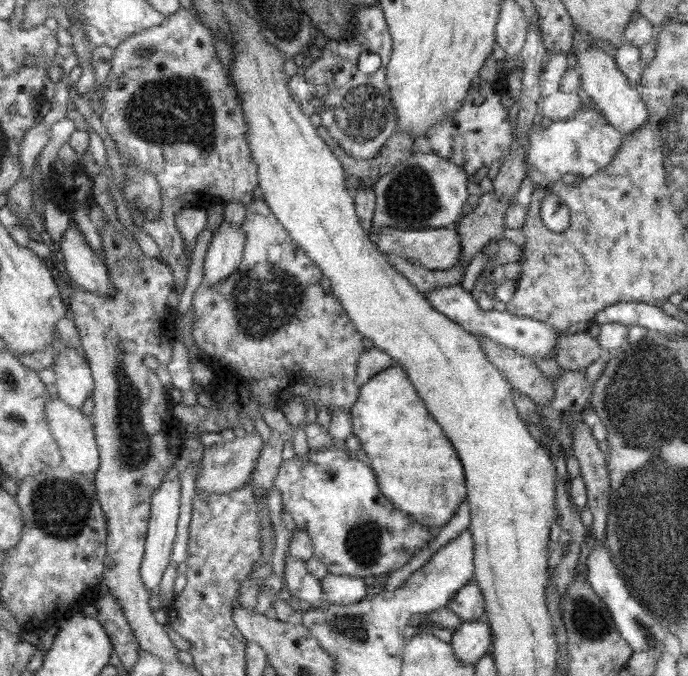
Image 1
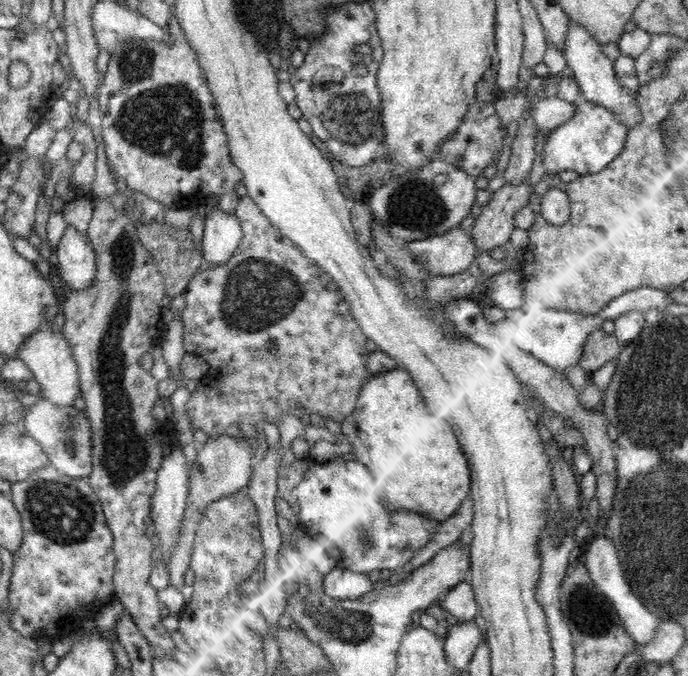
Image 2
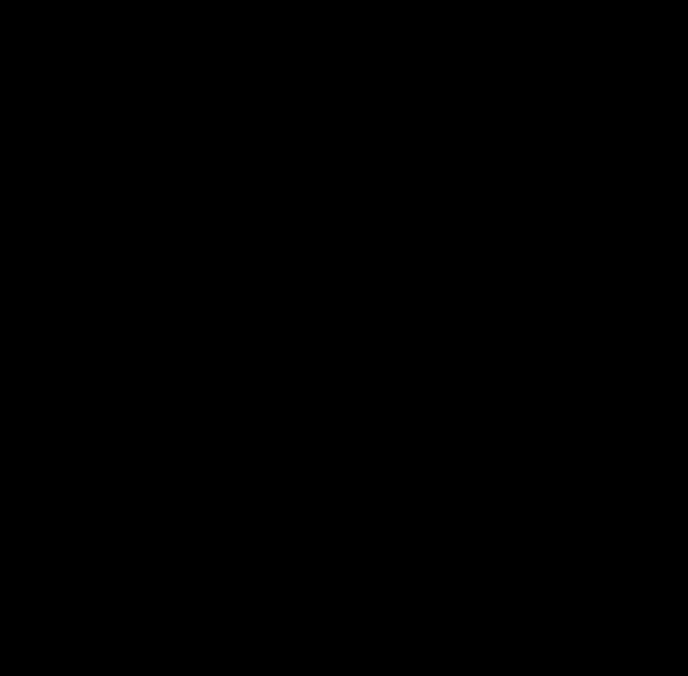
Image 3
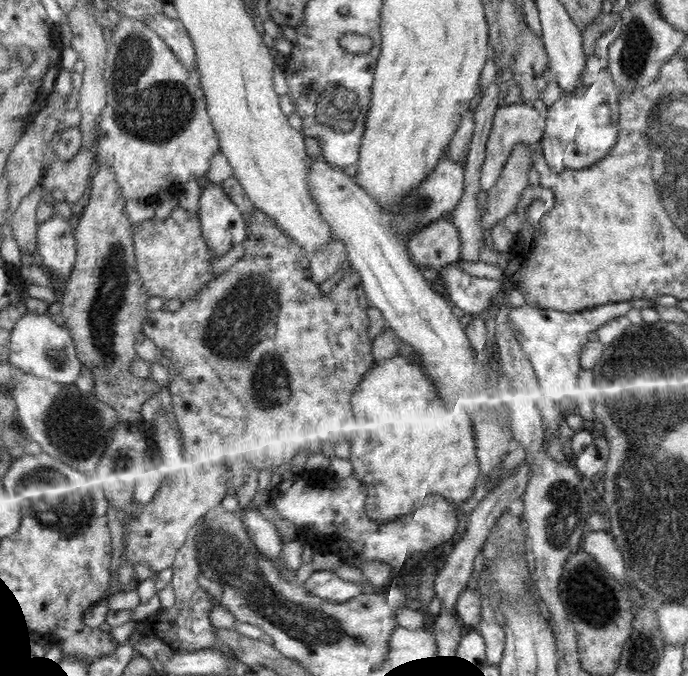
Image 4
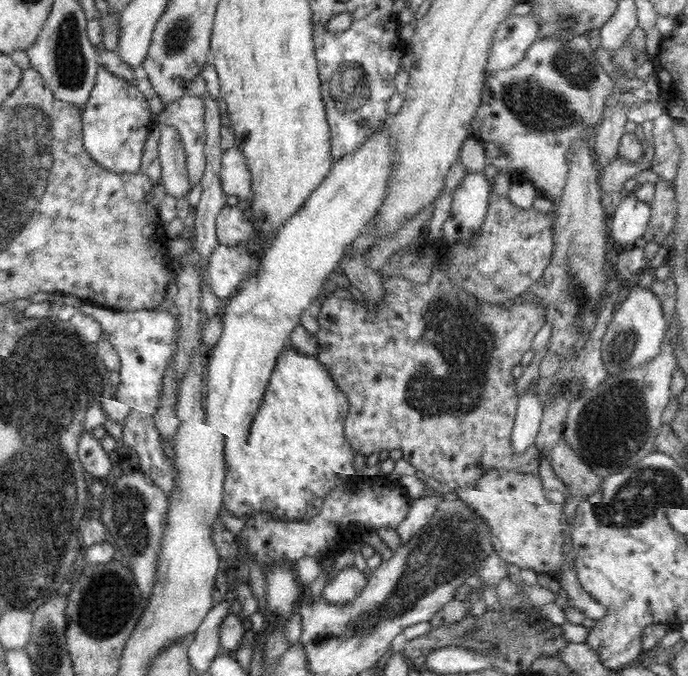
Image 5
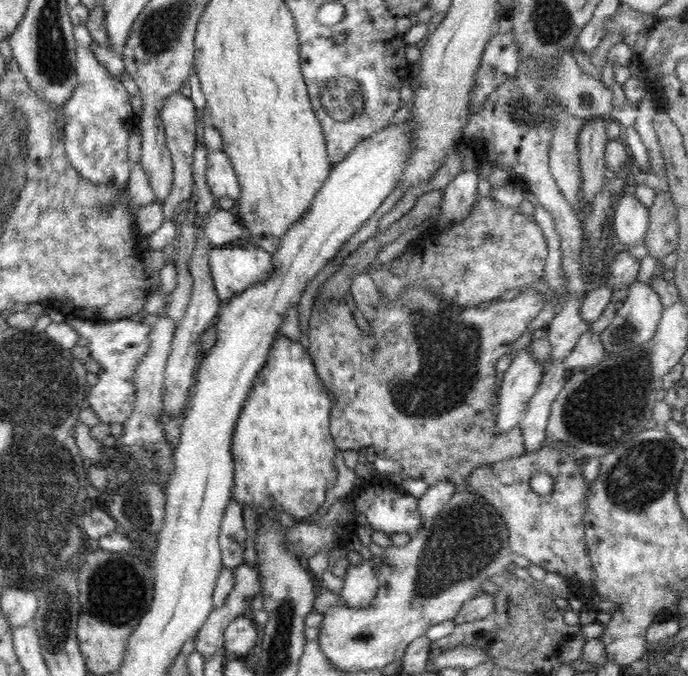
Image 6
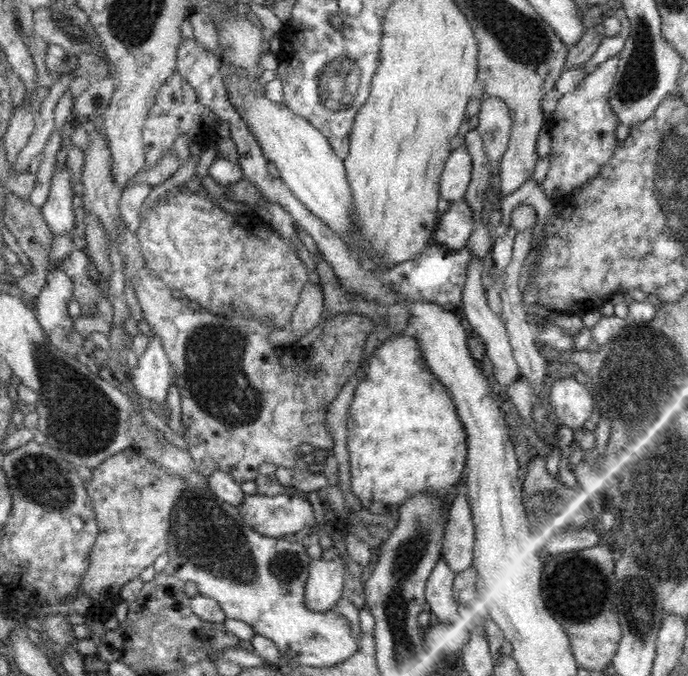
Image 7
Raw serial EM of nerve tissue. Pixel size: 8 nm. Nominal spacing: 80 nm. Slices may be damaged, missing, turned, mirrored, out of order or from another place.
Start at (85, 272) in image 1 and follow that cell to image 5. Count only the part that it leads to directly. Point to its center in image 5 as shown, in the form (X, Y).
(629, 218)

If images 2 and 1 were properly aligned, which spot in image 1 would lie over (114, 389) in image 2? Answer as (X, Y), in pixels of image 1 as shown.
(124, 383)

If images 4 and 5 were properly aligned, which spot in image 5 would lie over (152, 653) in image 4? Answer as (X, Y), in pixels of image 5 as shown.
(525, 651)

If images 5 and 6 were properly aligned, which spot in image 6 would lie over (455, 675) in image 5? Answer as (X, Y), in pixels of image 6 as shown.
(474, 674)

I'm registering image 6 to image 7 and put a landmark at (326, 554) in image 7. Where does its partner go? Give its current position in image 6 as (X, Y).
(355, 553)

